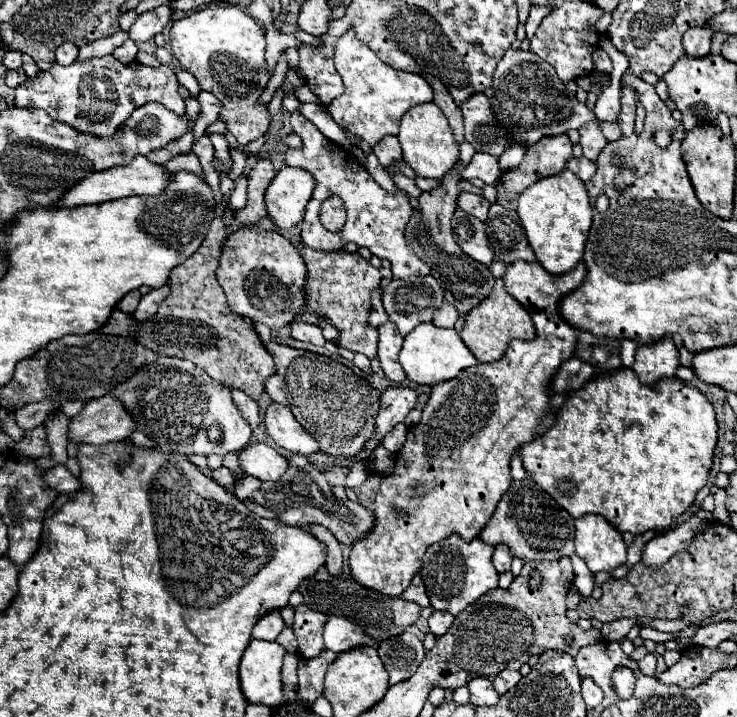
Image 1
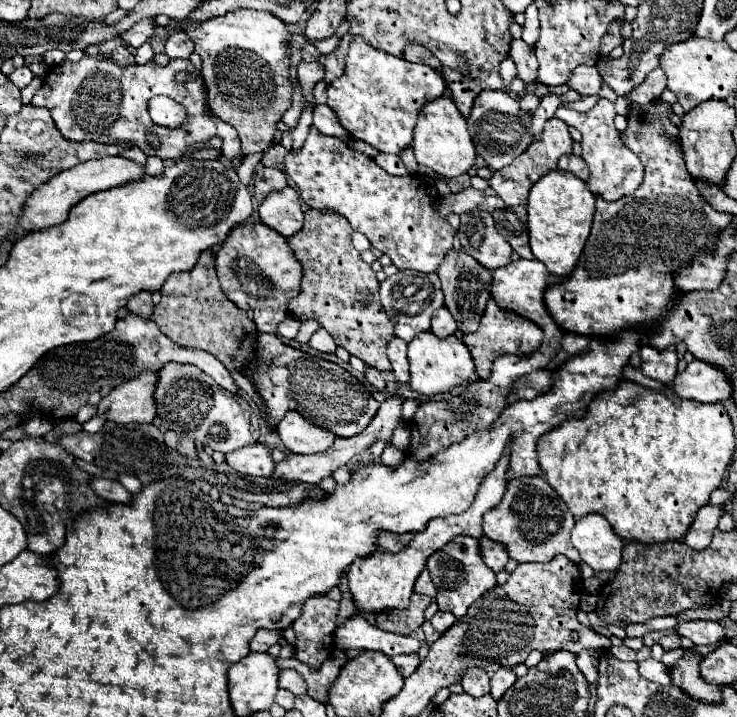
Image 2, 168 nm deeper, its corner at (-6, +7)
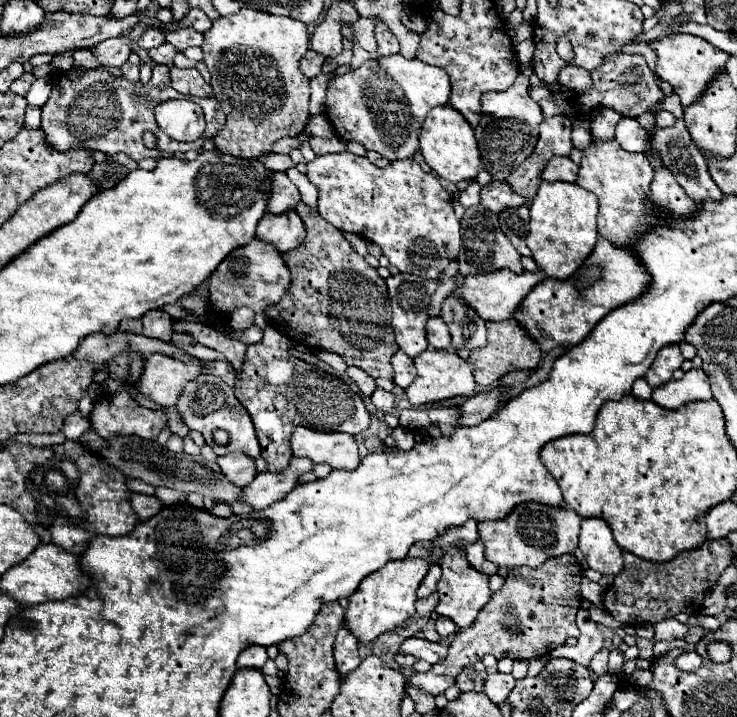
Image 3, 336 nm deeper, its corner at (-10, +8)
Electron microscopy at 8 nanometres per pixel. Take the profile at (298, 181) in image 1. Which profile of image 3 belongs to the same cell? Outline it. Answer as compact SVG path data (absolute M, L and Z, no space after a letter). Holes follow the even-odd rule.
M288 212L288 216L266 214L256 228L256 238L272 244L280 254L298 248L304 242L304 236L304 224L296 212Z

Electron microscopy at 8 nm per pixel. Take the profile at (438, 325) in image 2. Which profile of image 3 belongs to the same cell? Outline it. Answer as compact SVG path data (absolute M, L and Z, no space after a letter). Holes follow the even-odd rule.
M428 318L426 322L426 340L432 350L450 350L448 326L440 318Z

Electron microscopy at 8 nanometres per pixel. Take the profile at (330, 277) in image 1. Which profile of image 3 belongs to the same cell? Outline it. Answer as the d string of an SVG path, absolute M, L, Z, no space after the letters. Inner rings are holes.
M300 202L296 214L306 226L306 238L296 252L282 256L290 270L290 288L274 306L274 314L270 312L270 324L294 342L342 356L348 366L364 370L374 380L392 378L390 358L398 348L390 326L392 306L386 280L380 278L376 268L368 266L340 230L328 224L316 210Z

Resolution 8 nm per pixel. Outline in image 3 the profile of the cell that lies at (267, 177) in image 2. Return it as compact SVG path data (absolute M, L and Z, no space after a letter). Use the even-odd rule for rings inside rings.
M274 172L274 186L272 196L268 200L268 212L270 214L284 214L288 210L294 210L300 202L298 188L290 182L290 178L284 172Z

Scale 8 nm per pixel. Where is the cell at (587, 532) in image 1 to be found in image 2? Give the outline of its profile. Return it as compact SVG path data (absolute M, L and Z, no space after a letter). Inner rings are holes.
M592 513L578 519L572 529L572 545L596 573L614 571L622 563L624 543L602 515Z

